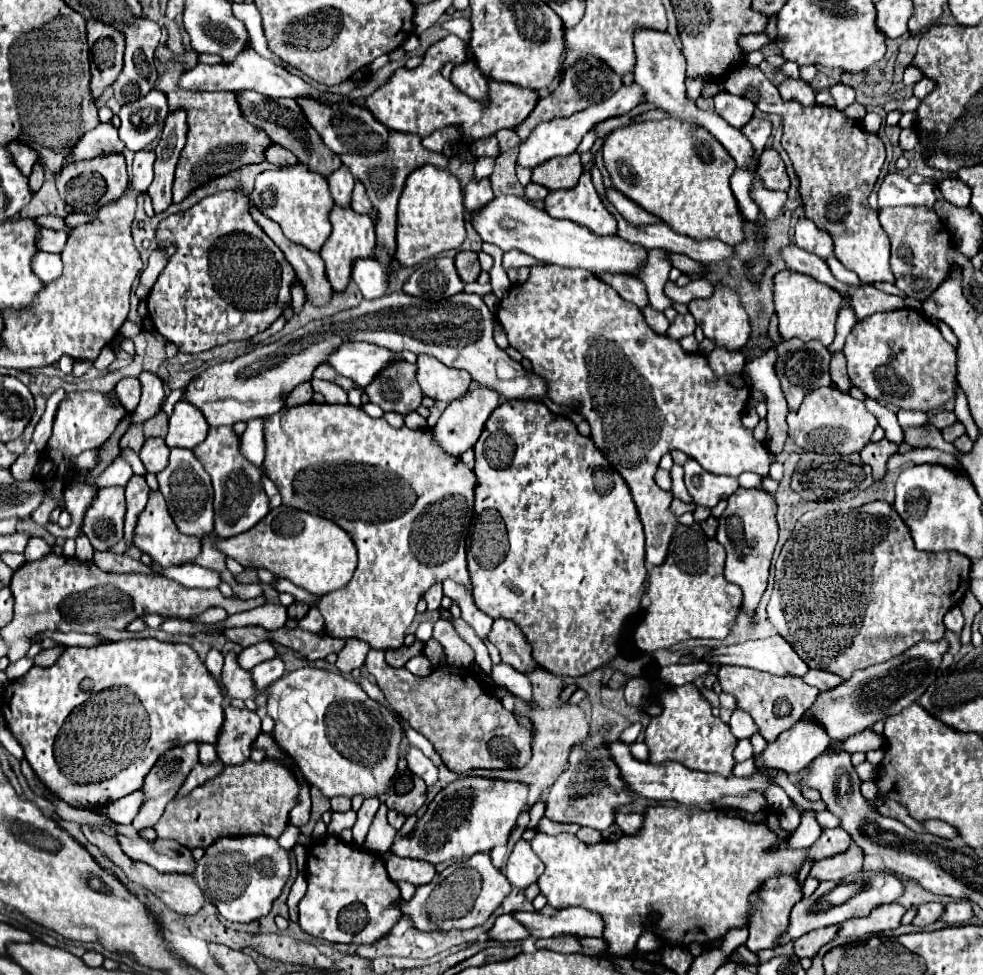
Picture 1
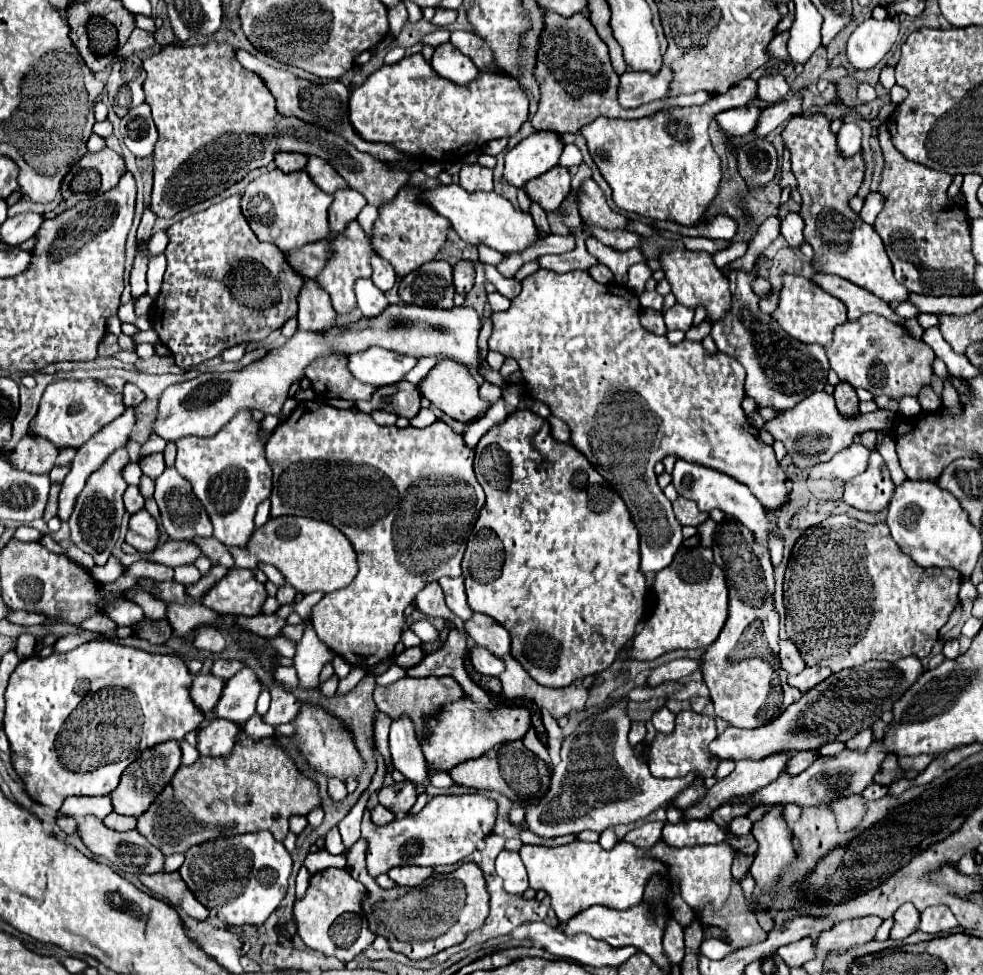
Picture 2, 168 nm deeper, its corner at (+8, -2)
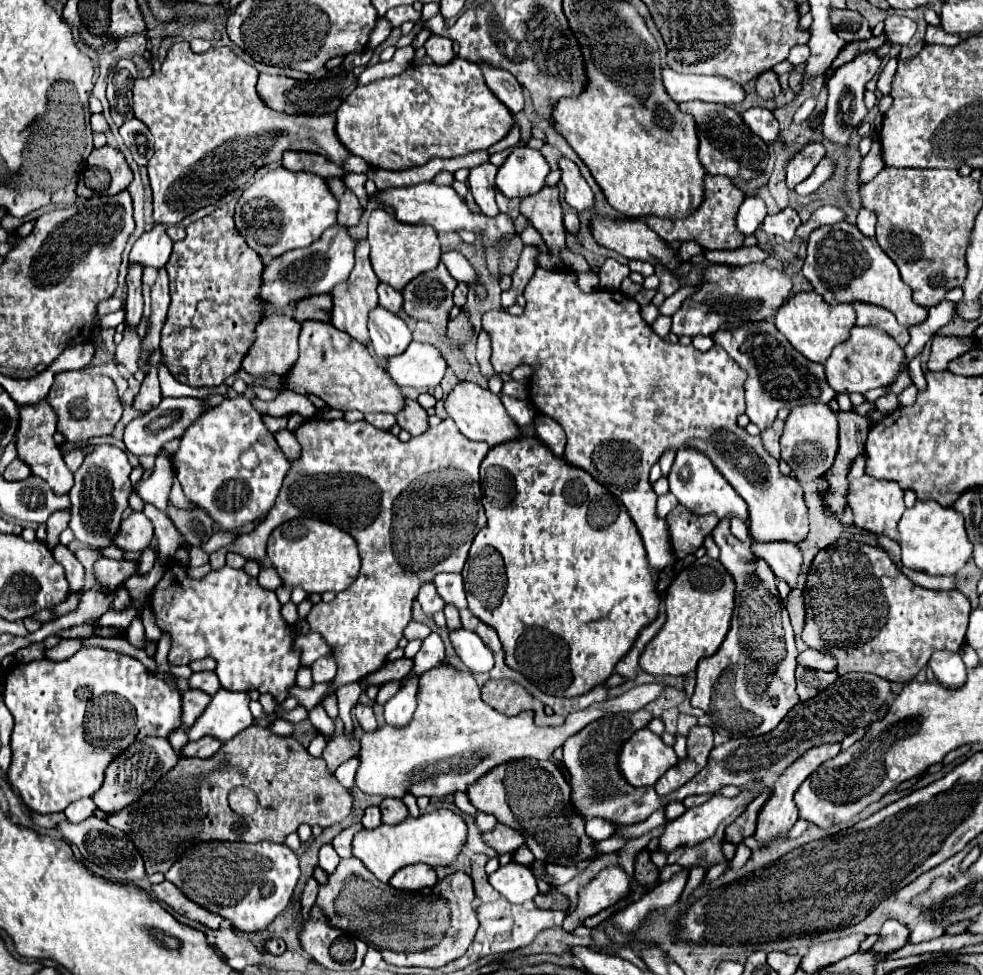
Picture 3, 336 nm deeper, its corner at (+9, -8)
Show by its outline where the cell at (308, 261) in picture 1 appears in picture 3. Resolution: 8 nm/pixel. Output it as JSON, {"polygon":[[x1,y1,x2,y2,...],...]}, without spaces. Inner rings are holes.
{"polygon":[[303,321,301,323,301,333,299,333,299,359,295,363,295,367,291,369,291,373,287,375,287,385,289,389,307,395,313,393,317,397,321,397,329,407,333,409,341,409,341,411,351,411,351,409,359,409,361,413,397,413,399,409,403,409,403,395,399,391,399,387,387,377,387,373,383,373,383,367,369,355,367,347,359,341,355,341,353,337,349,337,347,333,335,329,331,323,323,323,323,321]]}

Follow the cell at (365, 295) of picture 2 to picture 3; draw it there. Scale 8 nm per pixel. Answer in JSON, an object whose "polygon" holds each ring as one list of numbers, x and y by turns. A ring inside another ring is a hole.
{"polygon":[[381,305,369,311,367,325,369,325,369,339,379,357,399,355,411,343,411,331,405,325,405,321]]}

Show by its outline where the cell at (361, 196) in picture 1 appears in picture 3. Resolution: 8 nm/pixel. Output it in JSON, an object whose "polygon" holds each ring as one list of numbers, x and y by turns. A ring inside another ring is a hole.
{"polygon":[[379,283,377,293,379,293,379,305,383,305,385,309,391,309,393,313,397,313,401,309,403,297,401,297,401,293,397,289,393,289,387,283]]}

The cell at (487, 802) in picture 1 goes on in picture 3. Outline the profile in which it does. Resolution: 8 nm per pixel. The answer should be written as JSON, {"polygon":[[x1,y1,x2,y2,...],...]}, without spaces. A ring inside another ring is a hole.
{"polygon":[[437,809,419,817,409,817,399,825,381,825,379,829,361,829,353,839,353,855,381,881,387,883,399,869,415,863,429,867,451,865,467,841,467,823,451,809]]}

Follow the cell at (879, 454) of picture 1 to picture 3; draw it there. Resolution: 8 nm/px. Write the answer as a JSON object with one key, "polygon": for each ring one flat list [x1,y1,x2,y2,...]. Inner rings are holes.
{"polygon":[[863,475,863,477,849,483,847,505,853,511,855,525,859,525,861,529,867,529,871,533,887,535,887,537,895,539,897,521,899,521,899,517,903,515,903,509,905,509,903,489,895,481,883,481,883,479,871,477,871,475]]}

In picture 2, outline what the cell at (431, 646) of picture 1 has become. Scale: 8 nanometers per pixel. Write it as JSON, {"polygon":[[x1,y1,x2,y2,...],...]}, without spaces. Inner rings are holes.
{"polygon":[[410,647,410,649,406,649,402,655,394,657,394,661,392,661,392,663,394,663,394,665,398,665,398,667,408,669,408,667,418,665,422,657,424,657,424,653,422,653,422,649,420,649,420,647]]}

